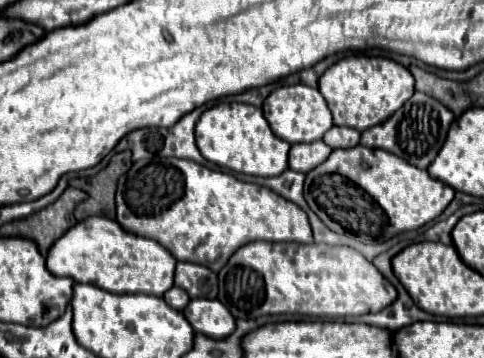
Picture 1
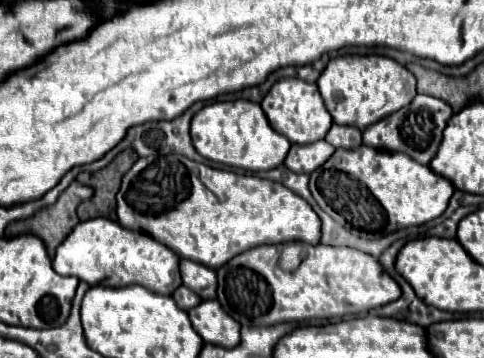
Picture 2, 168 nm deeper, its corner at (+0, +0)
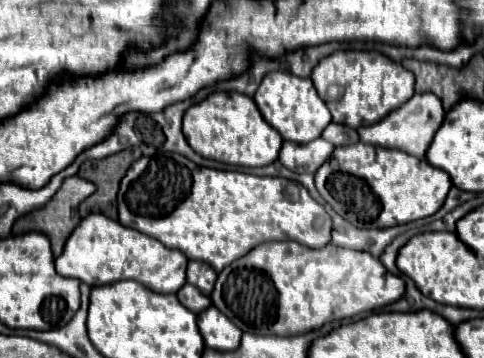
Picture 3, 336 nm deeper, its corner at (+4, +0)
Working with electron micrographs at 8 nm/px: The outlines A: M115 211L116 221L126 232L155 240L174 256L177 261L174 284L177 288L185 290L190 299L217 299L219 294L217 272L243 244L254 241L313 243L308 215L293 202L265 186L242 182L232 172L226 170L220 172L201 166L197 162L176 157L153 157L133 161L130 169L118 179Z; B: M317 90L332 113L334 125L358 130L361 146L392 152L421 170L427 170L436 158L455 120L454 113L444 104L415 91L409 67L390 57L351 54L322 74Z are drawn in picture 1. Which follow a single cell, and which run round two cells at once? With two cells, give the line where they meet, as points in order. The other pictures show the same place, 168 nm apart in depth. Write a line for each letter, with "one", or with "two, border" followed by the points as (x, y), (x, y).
A: two, border (177, 261), (201, 263), (216, 273)
B: two, border (415, 91), (384, 121), (371, 125), (360, 132)

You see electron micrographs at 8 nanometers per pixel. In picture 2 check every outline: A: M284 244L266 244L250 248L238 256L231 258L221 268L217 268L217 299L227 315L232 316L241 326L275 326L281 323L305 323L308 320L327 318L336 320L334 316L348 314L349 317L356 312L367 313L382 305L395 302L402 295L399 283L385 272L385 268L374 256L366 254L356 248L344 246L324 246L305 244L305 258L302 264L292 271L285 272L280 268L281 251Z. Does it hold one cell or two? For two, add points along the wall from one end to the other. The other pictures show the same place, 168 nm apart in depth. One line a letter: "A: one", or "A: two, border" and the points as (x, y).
A: one

